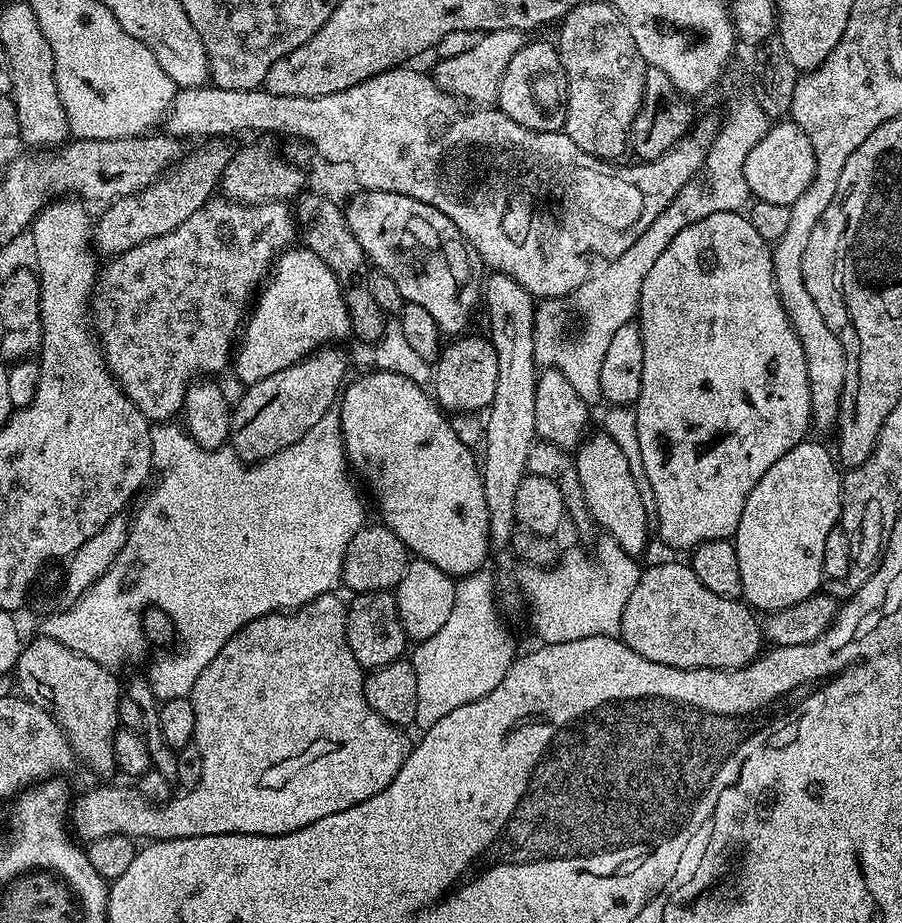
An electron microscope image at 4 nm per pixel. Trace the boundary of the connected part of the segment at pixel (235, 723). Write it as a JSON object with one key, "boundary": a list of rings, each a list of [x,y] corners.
{"boundary":[[[327,592],[304,604],[301,608],[286,612],[271,612],[259,616],[240,627],[237,632],[218,650],[218,658],[198,674],[198,682],[194,682],[190,697],[194,706],[194,743],[202,750],[202,778],[198,786],[187,789],[183,794],[173,795],[165,804],[151,804],[135,786],[128,788],[124,784],[108,784],[105,788],[96,788],[85,796],[75,797],[70,808],[70,828],[81,841],[91,842],[98,838],[106,838],[110,834],[130,836],[140,842],[155,842],[158,840],[177,840],[187,836],[213,836],[214,834],[258,834],[259,836],[281,836],[294,830],[302,830],[318,818],[326,818],[326,814],[334,814],[338,810],[346,810],[358,802],[366,802],[366,798],[374,798],[402,770],[410,751],[410,739],[403,727],[386,722],[382,714],[378,714],[366,702],[364,693],[365,669],[354,658],[346,638],[345,601],[339,600],[336,594]]]}

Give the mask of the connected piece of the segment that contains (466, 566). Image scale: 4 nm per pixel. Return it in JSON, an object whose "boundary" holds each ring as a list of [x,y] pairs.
{"boundary":[[[372,370],[369,376],[364,376],[361,380],[356,380],[352,385],[350,384],[343,389],[338,400],[340,434],[344,439],[344,455],[348,459],[351,471],[353,473],[360,472],[361,478],[368,483],[368,488],[372,491],[377,506],[380,507],[381,517],[379,516],[379,519],[384,527],[390,529],[394,534],[398,534],[398,538],[402,538],[402,542],[415,559],[430,562],[431,565],[438,567],[448,576],[463,578],[470,575],[471,572],[481,571],[487,565],[484,563],[488,560],[488,552],[490,553],[490,541],[488,539],[490,522],[486,514],[486,494],[484,493],[482,468],[477,457],[476,460],[472,457],[473,449],[460,441],[458,434],[452,429],[451,419],[445,415],[435,399],[421,385],[412,382],[410,378],[403,377],[398,372]]]}

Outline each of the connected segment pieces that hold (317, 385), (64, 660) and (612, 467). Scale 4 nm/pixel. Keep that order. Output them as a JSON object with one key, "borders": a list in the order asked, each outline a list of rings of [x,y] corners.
{"borders":[[[[325,346],[305,360],[286,366],[286,370],[278,370],[278,374],[270,374],[270,378],[262,378],[262,382],[243,389],[244,397],[237,404],[235,401],[231,409],[228,435],[230,447],[239,460],[247,465],[256,464],[278,454],[278,450],[286,450],[286,446],[294,446],[318,418],[330,411],[341,395],[344,375],[348,372],[348,360],[338,349]]],[[[40,636],[23,645],[14,669],[20,683],[23,699],[37,704],[55,718],[66,734],[73,753],[84,759],[84,764],[100,776],[117,771],[114,758],[114,738],[118,727],[118,701],[122,699],[122,684],[109,669],[98,662],[54,642],[49,636]]],[[[597,434],[597,436],[589,435],[587,439],[583,441],[575,449],[574,459],[576,462],[576,469],[578,470],[578,482],[582,486],[582,494],[586,494],[586,506],[588,507],[588,515],[593,521],[597,520],[598,523],[604,527],[603,531],[609,536],[614,542],[618,542],[618,546],[622,546],[622,550],[626,550],[631,556],[639,557],[641,555],[640,551],[648,544],[648,528],[650,532],[650,512],[649,509],[645,508],[642,498],[638,494],[638,486],[634,486],[634,478],[630,475],[630,462],[626,458],[626,454],[622,454],[622,450],[618,450],[618,446],[609,437],[603,434]]]]}

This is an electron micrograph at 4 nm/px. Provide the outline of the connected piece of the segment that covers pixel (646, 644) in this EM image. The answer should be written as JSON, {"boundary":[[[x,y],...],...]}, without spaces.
{"boundary":[[[672,560],[652,564],[641,571],[638,584],[626,598],[626,608],[622,610],[619,639],[630,650],[642,654],[642,658],[675,668],[741,668],[762,652],[762,626],[757,613],[743,599],[731,600],[714,594],[714,590],[706,590],[691,566],[675,564]]]}

